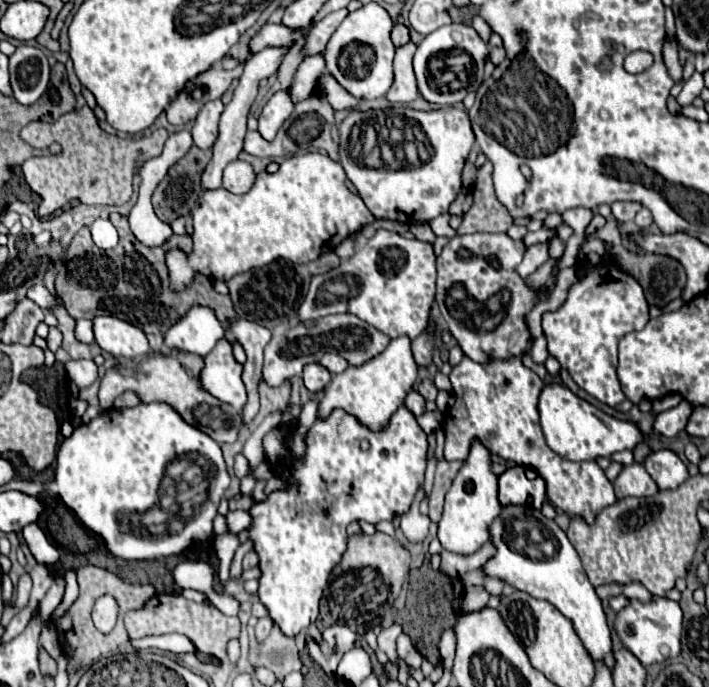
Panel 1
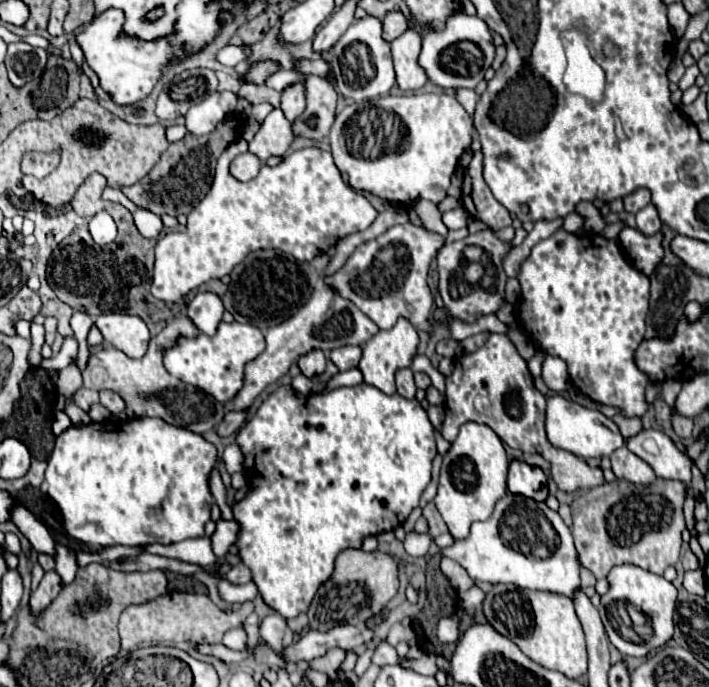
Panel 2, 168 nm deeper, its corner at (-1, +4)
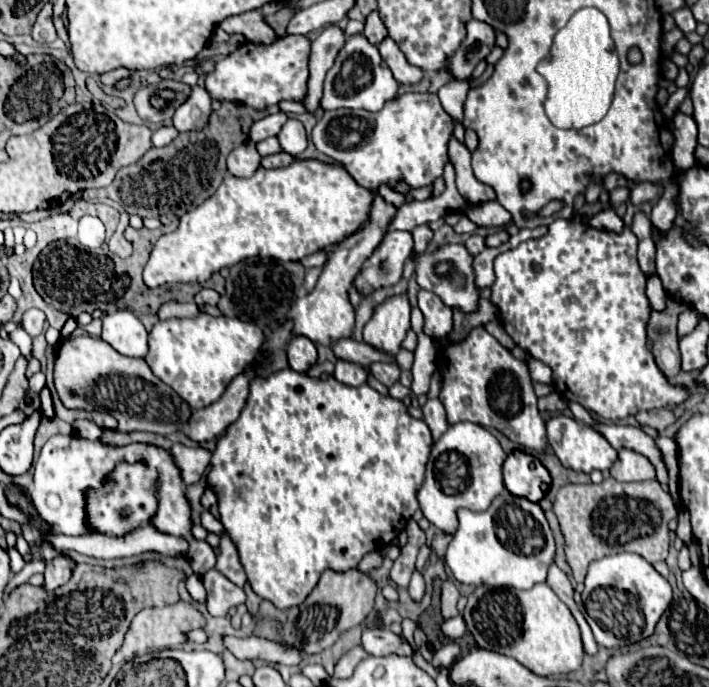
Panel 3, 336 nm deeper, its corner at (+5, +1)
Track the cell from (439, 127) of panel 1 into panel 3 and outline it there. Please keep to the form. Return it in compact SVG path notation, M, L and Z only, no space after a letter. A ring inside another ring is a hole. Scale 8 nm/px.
M404 93L388 101L376 113L362 109L324 111L322 117L316 121L316 127L312 129L312 141L318 151L340 161L346 167L346 171L352 175L352 179L366 189L376 189L382 183L396 183L400 179L404 179L410 187L420 189L424 185L430 185L434 179L442 177L442 169L448 163L448 139L452 137L452 129L454 129L454 119L442 109L438 95ZM352 119L360 121L356 131L350 127Z

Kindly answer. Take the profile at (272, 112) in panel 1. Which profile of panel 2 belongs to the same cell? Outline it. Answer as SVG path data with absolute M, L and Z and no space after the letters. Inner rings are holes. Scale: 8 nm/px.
M274 108L252 138L250 152L266 162L270 156L284 156L294 139L290 122L280 108Z

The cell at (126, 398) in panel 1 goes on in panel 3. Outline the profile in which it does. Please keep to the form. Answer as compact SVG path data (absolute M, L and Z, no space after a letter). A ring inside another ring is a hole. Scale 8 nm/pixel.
M94 411L94 413L92 413L92 419L94 419L94 423L96 423L100 429L116 429L116 419L114 419L110 413Z

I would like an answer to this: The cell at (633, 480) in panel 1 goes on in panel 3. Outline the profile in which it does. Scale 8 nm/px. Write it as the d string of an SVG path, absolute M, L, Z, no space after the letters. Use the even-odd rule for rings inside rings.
M632 449L618 451L618 461L610 467L610 473L616 481L648 481L656 477L654 465L648 461L648 457Z

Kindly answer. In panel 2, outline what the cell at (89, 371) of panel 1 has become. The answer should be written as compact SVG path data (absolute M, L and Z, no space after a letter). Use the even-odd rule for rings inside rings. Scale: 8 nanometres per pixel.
M66 338L64 344L62 344L62 350L60 350L56 356L52 356L50 360L42 360L42 368L44 368L44 370L52 370L52 372L64 370L66 366L70 366L70 364L74 362L74 358L76 358L76 348L78 348L76 340L74 340L74 338Z

